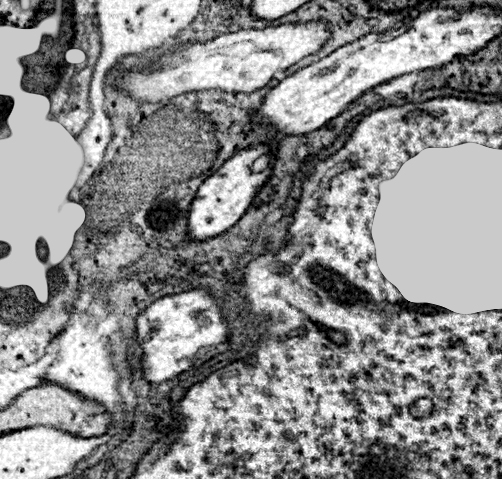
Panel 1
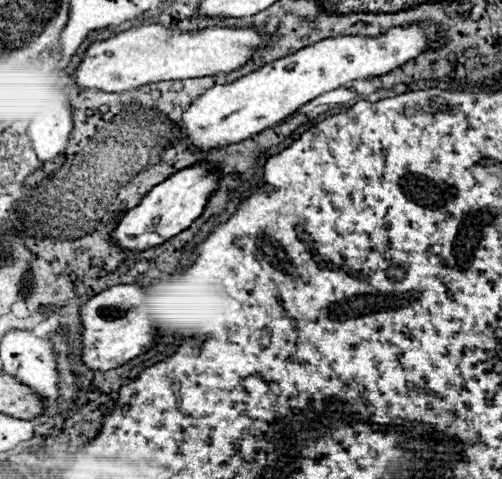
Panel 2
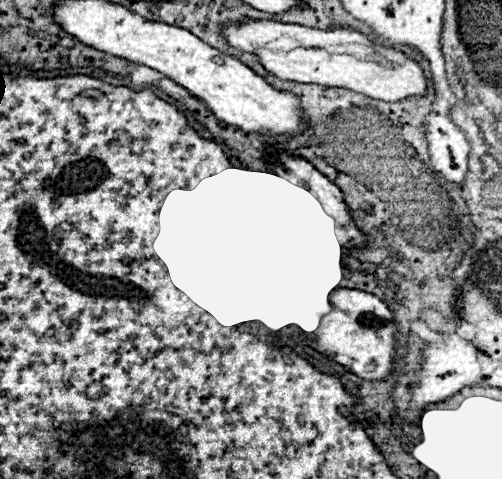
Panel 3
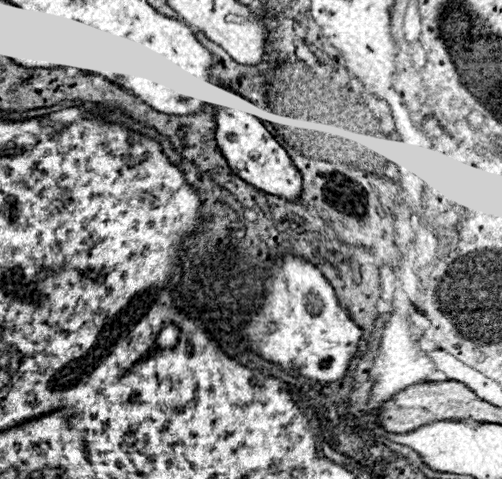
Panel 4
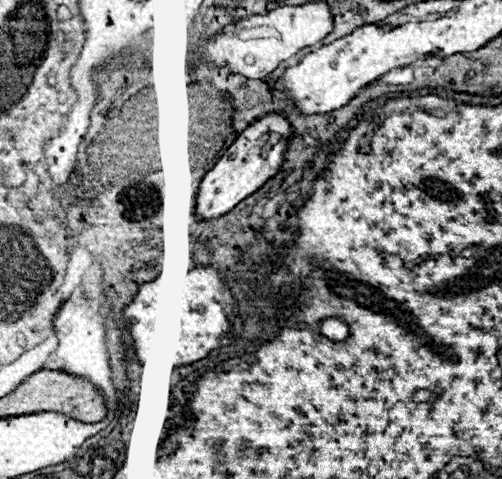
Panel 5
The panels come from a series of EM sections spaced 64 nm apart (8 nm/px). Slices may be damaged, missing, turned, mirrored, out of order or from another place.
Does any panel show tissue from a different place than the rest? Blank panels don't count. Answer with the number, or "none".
none

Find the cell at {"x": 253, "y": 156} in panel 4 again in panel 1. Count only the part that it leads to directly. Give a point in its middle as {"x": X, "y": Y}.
{"x": 221, "y": 200}

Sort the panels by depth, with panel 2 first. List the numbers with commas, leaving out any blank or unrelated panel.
2, 3, 1, 5, 4

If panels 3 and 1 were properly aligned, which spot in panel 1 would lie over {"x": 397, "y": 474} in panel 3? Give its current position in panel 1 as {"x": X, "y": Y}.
{"x": 116, "y": 478}

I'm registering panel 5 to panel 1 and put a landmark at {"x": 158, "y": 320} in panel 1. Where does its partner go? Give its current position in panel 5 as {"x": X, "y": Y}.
{"x": 135, "y": 306}

